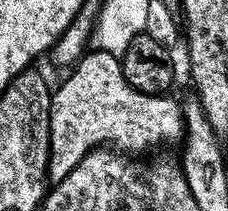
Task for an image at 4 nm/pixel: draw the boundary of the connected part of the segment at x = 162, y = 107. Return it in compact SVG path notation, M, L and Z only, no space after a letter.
M88 50L64 76L67 77L63 85L56 87L51 97L51 153L47 175L52 181L65 178L95 148L110 146L124 154L139 154L135 152L143 152L162 140L178 141L182 137L180 101L170 100L167 94L150 96L129 86L120 57Z

